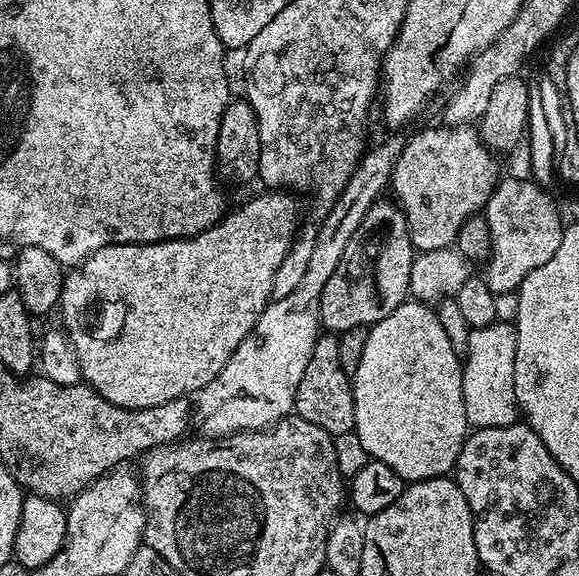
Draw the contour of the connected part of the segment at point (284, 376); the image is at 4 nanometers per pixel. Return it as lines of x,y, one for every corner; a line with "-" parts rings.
390,135
381,145
367,150
360,158
346,187
330,207
327,215
316,225
316,242
309,263
298,287
290,295
282,295
269,301
268,306
258,315
258,323
238,343
238,351
226,359
226,367
206,383
194,397
194,425
205,437
229,437
231,433
245,433
255,429
268,429
274,423
289,416
296,408
298,383
310,364
310,355
314,352
314,343
322,336
320,324
320,304
322,287
334,275
346,243
354,239
358,223
370,211
375,201
381,200
380,193
392,184
392,172
396,160
402,155
405,138

